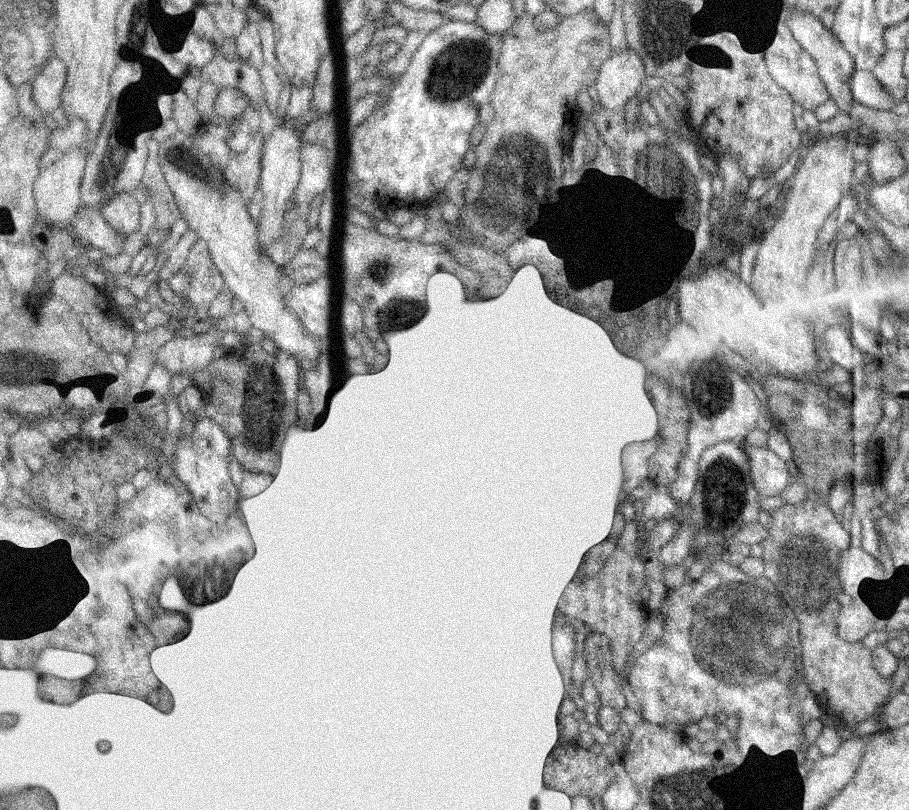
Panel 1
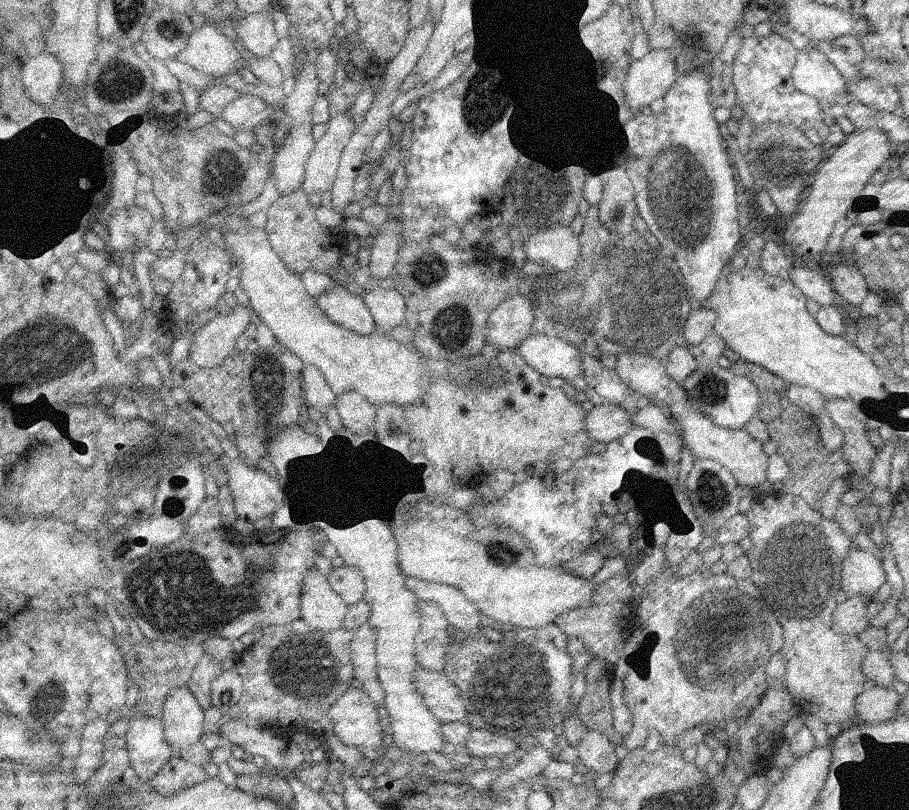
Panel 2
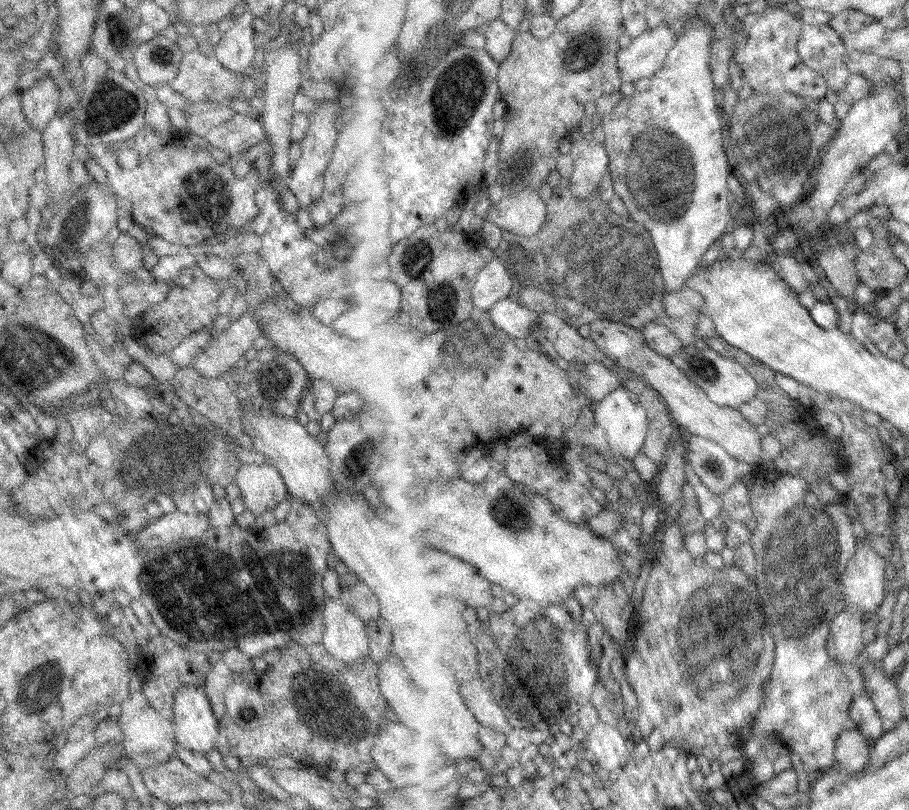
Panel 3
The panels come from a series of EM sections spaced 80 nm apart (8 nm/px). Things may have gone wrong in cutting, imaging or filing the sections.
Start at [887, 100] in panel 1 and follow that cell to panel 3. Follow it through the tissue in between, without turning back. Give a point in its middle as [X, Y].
[867, 65]

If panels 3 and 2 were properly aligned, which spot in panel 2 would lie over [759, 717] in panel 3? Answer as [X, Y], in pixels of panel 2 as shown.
[767, 689]

